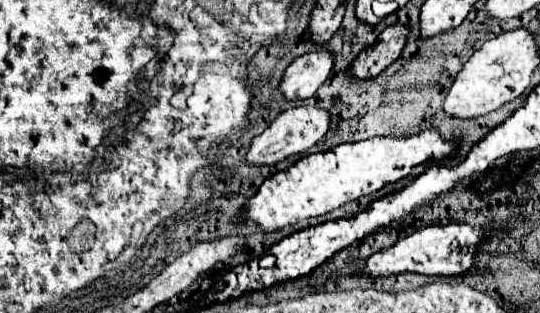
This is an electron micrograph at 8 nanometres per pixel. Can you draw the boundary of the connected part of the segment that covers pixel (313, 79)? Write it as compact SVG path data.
M317 49L297 57L283 73L279 91L287 101L303 101L315 95L321 83L329 77L333 67L333 55L325 49Z

